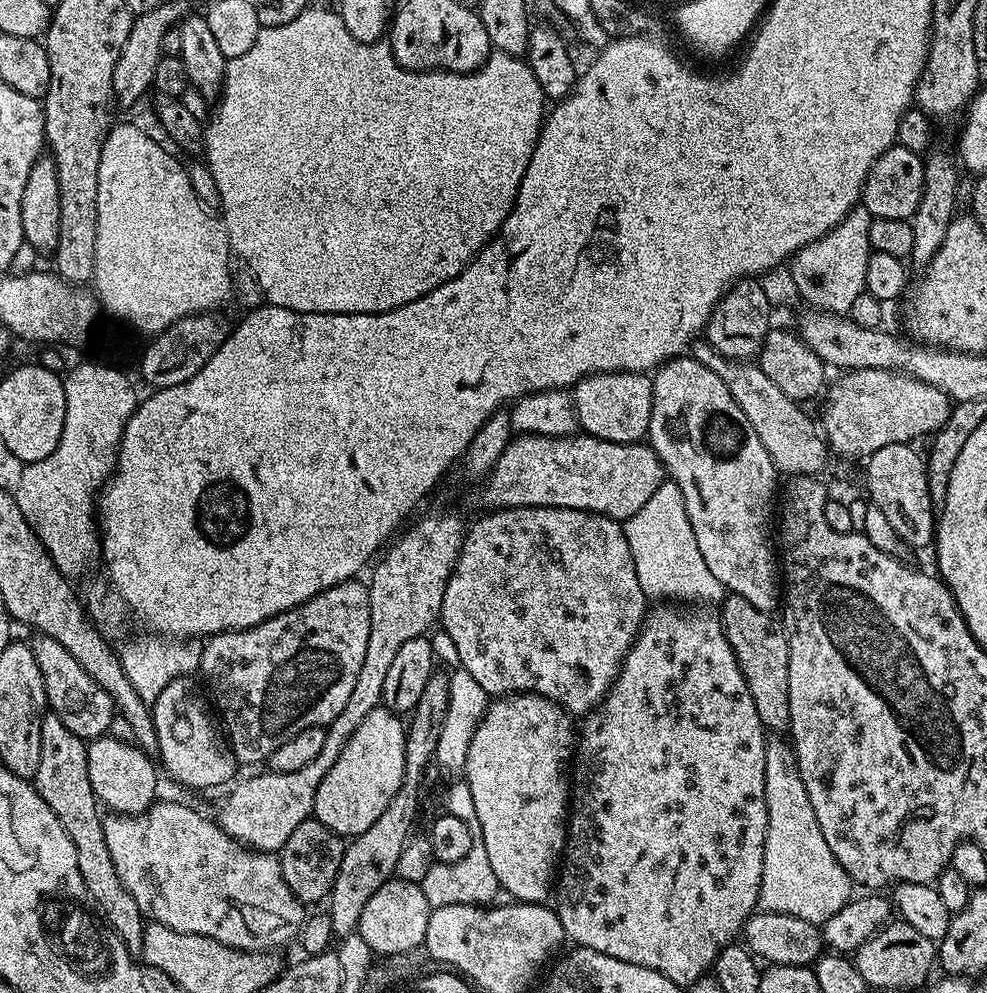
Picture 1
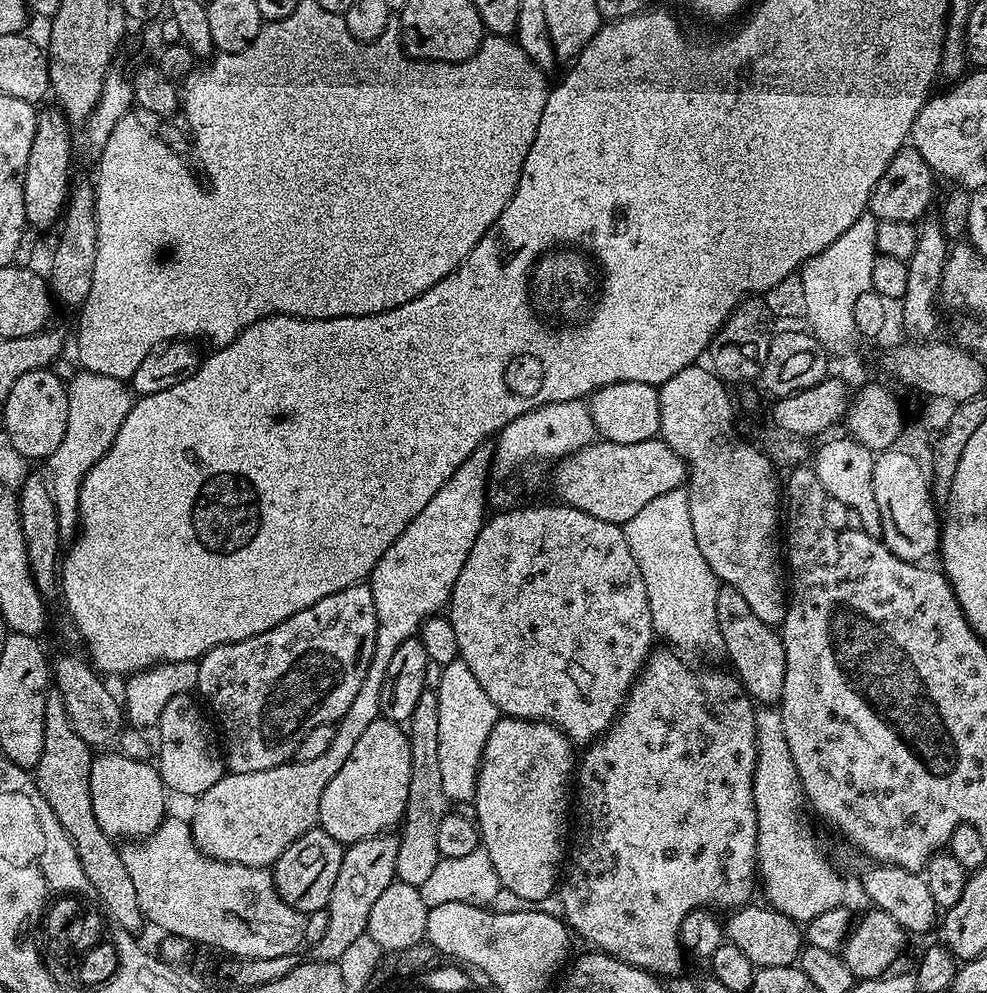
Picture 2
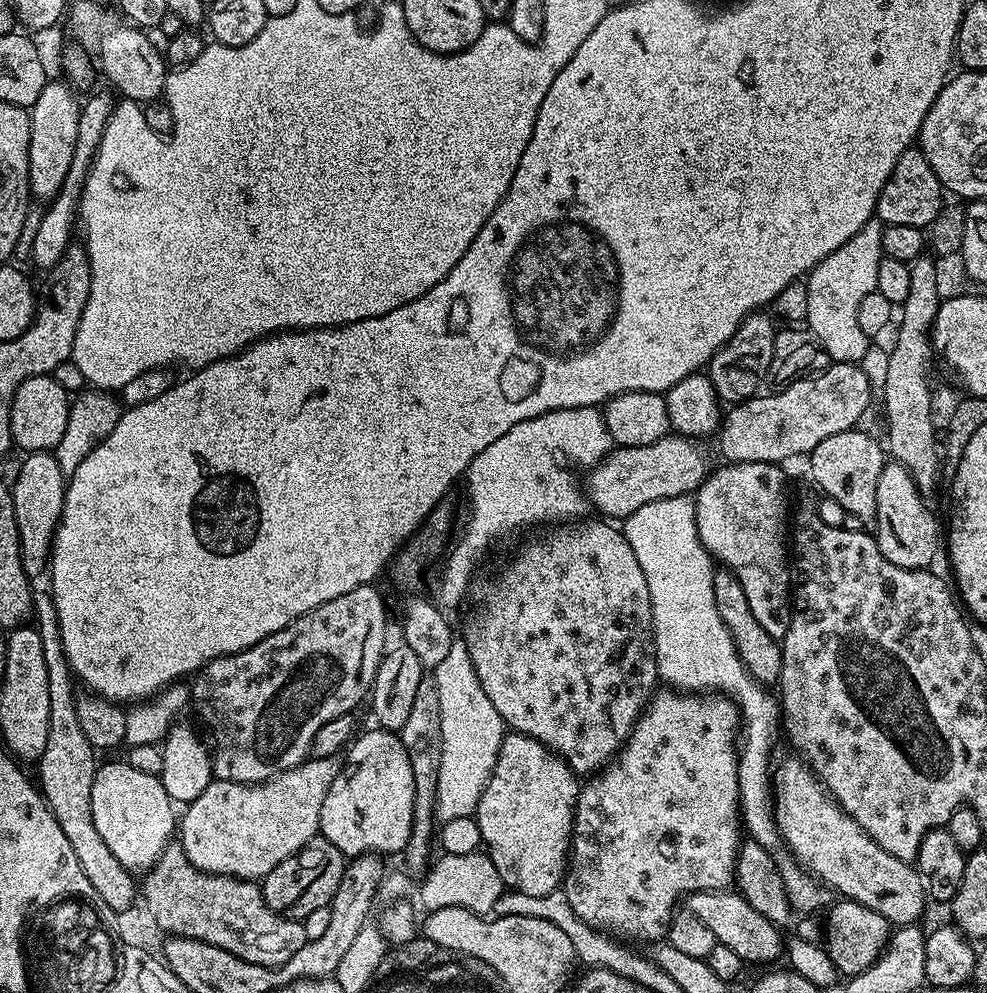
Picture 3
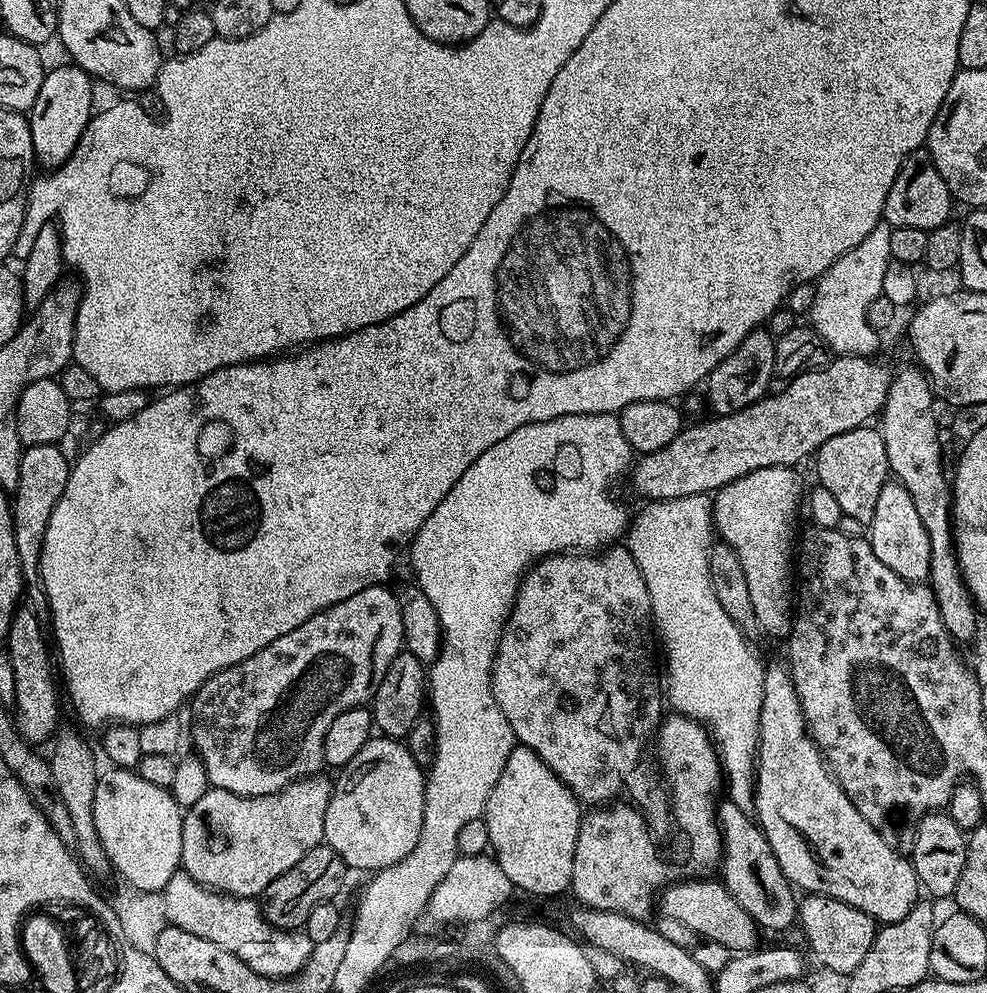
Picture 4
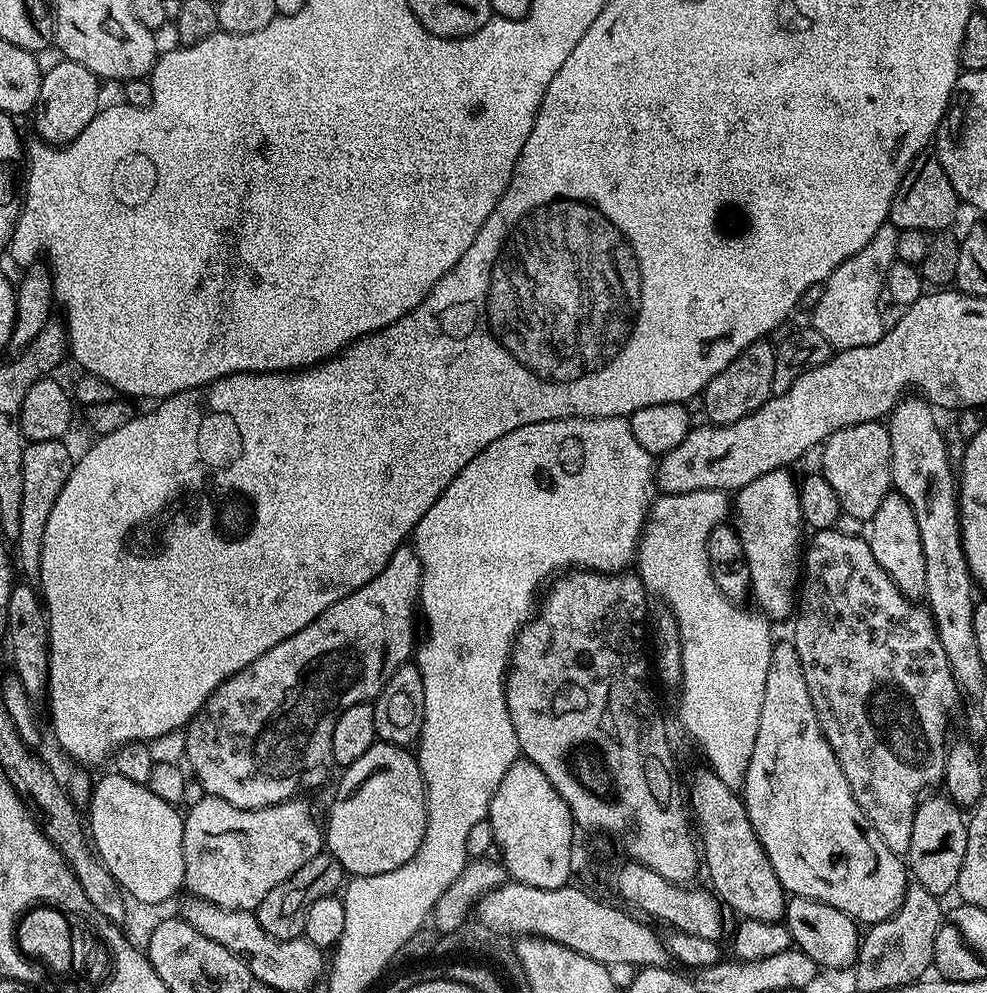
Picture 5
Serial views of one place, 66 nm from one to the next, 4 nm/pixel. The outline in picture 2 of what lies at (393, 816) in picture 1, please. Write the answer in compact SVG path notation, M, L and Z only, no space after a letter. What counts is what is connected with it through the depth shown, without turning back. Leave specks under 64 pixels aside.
M381 834L345 847L342 854L342 867L338 869L334 891L330 893L326 934L314 945L315 959L339 961L340 956L346 954L346 950L354 941L366 935L371 907L385 893L386 888L397 879L395 863L399 842L399 835Z

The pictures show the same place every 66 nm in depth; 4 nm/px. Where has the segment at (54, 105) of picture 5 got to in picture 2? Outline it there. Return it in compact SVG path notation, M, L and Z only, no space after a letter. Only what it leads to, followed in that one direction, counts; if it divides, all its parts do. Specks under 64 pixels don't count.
M56 106L41 111L36 117L34 143L30 146L30 158L26 158L24 175L24 223L40 234L47 228L57 227L70 195L68 175L72 172L72 160L74 164L74 136L68 130L70 124Z

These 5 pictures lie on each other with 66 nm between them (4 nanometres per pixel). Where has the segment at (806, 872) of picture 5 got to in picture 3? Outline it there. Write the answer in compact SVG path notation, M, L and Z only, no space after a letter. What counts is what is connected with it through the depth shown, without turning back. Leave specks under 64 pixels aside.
M795 759L784 760L781 764L779 761L774 768L776 825L786 848L788 844L787 851L805 872L815 876L833 893L840 892L836 894L845 900L853 900L870 910L878 910L878 914L882 914L882 918L886 918L889 925L917 923L921 919L919 916L924 912L924 902L926 903L925 883L920 873L909 861L894 858L894 854L886 854L886 850L882 850L878 842L874 842L874 838L870 838L870 834L866 834L866 830L862 830L862 826L858 826L858 822L854 822L854 818L842 810L839 802L816 779L816 775L803 759Z

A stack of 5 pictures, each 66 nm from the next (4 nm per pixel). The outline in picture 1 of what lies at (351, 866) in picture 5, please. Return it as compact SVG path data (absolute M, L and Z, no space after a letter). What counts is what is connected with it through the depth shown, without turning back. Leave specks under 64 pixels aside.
M383 706L370 710L370 714L362 718L358 730L350 734L350 742L346 742L342 754L338 754L338 762L334 762L326 778L322 778L312 807L315 819L341 838L351 838L370 830L386 806L390 806L394 794L398 794L405 766L405 721Z

